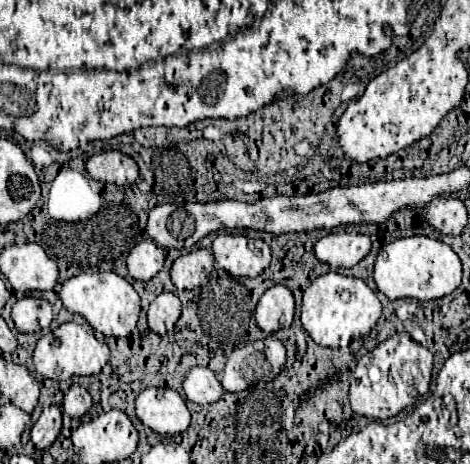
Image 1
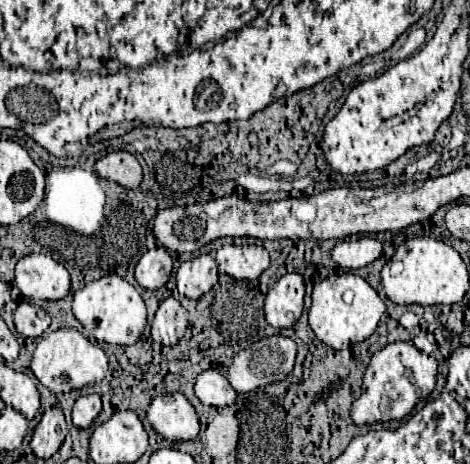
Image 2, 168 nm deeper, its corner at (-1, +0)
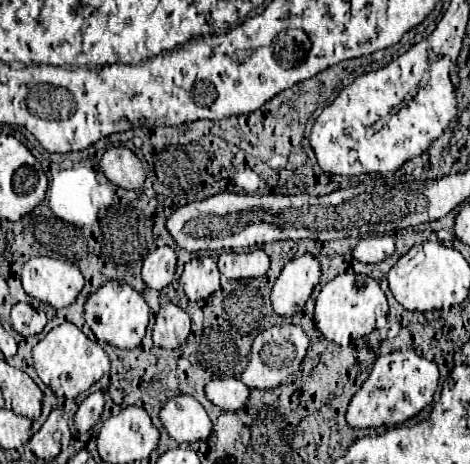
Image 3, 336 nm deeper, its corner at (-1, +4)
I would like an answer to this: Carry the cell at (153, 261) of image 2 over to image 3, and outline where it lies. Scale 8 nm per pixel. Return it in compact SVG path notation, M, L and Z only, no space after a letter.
M158 246L150 252L142 266L142 280L148 288L166 288L176 272L176 252L170 246Z

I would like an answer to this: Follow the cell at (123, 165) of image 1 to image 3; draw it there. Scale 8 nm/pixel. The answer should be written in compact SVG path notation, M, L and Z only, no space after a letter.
M124 146L106 150L100 160L100 170L112 184L126 190L138 190L146 180L146 170L142 162L132 150Z

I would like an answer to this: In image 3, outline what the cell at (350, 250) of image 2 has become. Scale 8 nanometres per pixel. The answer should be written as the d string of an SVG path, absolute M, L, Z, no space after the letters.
M374 236L374 238L360 240L352 254L358 262L376 264L376 262L382 262L384 258L392 256L394 250L396 250L396 246L394 246L394 240L390 236Z

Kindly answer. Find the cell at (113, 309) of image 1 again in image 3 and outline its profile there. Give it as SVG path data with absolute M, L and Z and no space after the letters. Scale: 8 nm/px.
M112 282L112 284L104 284L104 288L100 288L100 292L94 292L88 298L84 312L86 312L84 314L86 324L92 328L98 342L106 342L106 344L126 350L126 348L140 346L140 342L146 334L150 308L144 302L144 296L140 292L136 292L132 286Z

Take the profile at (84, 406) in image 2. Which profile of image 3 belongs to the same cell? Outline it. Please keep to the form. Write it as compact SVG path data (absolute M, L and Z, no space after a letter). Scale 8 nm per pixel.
M94 392L90 394L80 406L78 406L78 412L74 416L74 426L78 432L88 432L98 420L100 420L100 414L104 410L104 396L102 392Z

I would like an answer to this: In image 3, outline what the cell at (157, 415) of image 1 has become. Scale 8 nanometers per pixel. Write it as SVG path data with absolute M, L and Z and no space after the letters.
M192 396L170 398L160 410L160 420L168 434L180 444L206 440L214 430L204 406Z

